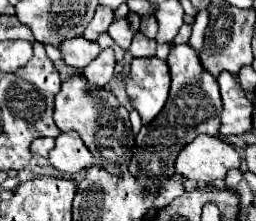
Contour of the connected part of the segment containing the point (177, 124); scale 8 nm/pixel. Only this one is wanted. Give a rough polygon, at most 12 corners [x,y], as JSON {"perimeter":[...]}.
{"perimeter":[[172,44],[168,102],[140,128],[130,172],[174,174],[182,146],[216,136],[218,82],[190,44]]}

